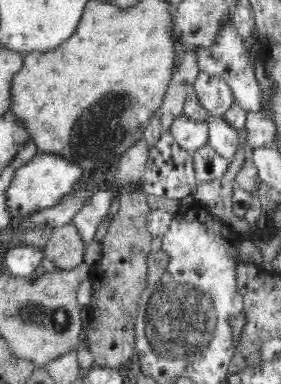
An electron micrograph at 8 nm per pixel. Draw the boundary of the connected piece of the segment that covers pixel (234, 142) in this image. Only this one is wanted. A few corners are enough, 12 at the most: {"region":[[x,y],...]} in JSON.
{"region":[[222,118],[209,119],[208,145],[230,162],[242,133]]}

